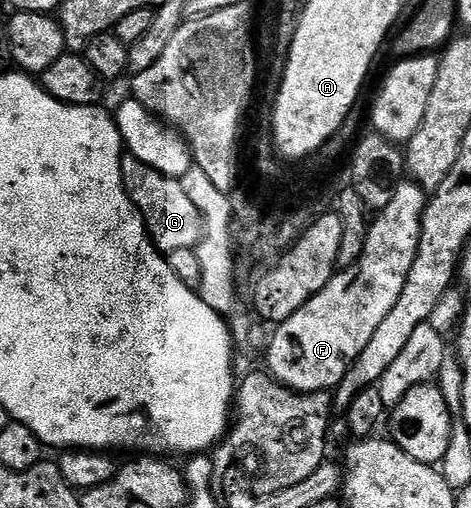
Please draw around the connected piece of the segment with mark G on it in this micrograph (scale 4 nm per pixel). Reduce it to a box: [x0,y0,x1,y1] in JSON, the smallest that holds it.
[120,156,202,256]

